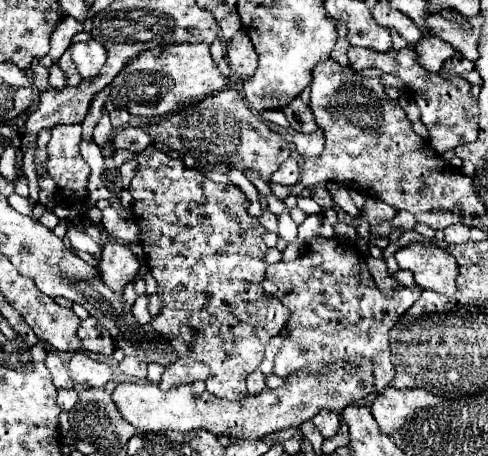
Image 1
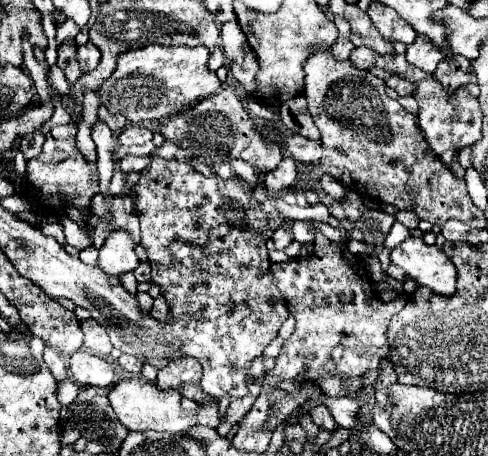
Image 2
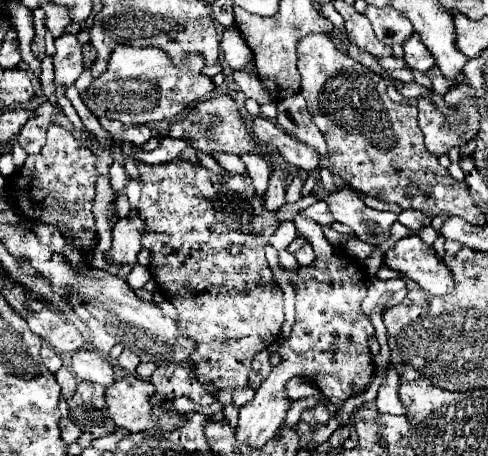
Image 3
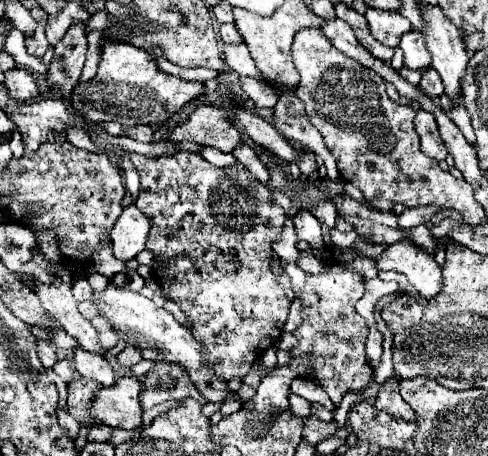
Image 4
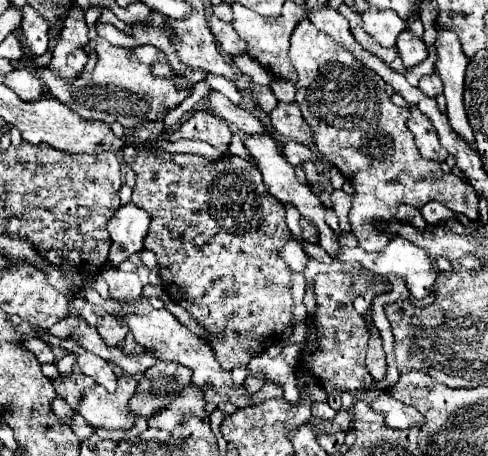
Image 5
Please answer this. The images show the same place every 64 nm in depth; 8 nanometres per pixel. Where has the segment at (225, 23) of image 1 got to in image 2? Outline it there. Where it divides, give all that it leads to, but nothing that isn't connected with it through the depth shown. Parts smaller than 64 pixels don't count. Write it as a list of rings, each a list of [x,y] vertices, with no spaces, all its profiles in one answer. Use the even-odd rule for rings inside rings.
[[[237,19],[222,24],[220,38],[222,38],[222,48],[224,48],[226,56],[240,64],[242,56],[244,56],[246,36],[242,34],[242,28],[240,28]]]

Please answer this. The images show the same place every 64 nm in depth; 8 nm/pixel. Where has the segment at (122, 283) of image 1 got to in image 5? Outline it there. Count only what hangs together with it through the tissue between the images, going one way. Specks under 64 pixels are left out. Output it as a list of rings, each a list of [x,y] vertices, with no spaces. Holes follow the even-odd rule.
[[[132,204],[120,206],[120,210],[108,222],[108,232],[112,238],[108,262],[118,266],[132,254],[140,252],[144,248],[144,238],[148,236],[148,226],[150,214],[146,210]]]

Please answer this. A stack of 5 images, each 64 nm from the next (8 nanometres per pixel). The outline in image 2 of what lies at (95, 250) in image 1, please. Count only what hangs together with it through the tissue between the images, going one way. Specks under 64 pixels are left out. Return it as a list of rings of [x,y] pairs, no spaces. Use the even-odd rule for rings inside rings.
[[[62,218],[60,222],[62,222],[62,226],[64,226],[66,242],[68,242],[68,244],[74,244],[74,248],[78,246],[80,250],[92,246],[92,236],[86,234],[76,222],[72,222],[72,220],[68,220],[68,218]]]

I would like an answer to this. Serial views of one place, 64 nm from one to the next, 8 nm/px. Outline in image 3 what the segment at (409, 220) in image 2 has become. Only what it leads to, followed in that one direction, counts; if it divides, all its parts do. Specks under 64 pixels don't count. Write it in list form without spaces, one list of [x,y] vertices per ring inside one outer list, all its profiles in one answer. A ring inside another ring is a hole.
[[[412,208],[410,210],[402,210],[398,214],[398,222],[404,224],[406,228],[414,230],[414,232],[418,232],[422,228],[422,220],[424,220],[424,214],[418,212],[418,210],[412,210]]]

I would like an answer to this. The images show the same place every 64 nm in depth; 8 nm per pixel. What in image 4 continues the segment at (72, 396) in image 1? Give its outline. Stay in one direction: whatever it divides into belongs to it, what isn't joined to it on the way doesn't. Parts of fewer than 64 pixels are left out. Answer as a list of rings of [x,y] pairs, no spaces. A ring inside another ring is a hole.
[[[60,360],[52,370],[54,370],[66,384],[74,380],[74,368],[72,368],[72,364],[70,364],[68,360]]]

